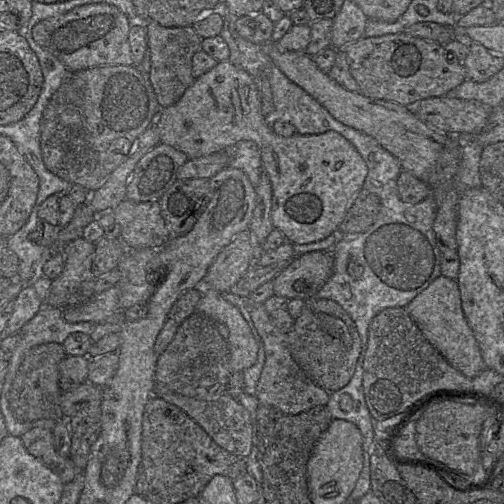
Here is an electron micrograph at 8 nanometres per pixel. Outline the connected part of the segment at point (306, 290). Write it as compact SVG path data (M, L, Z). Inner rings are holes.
M330 250L298 255L272 279L274 295L306 300L320 290L333 270L334 257Z

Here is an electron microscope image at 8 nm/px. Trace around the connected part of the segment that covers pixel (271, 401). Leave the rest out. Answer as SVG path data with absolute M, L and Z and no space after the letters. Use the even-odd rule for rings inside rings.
M250 303L250 314L265 350L265 363L255 393L260 404L273 406L285 414L292 415L319 405L327 405L331 392L316 385L294 360L288 343L288 333L273 324L263 304Z

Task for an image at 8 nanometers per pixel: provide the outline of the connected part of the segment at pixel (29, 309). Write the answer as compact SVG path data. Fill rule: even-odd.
M25 284L14 301L14 309L7 322L5 335L10 336L18 333L38 313L43 305L44 302L38 297L33 286Z

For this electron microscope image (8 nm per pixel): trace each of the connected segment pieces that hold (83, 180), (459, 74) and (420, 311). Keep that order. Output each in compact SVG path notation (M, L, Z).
M106 65L69 73L43 111L40 128L43 162L53 174L93 192L133 152L138 138L155 123L161 109L151 82L144 79L135 65Z
M404 32L362 37L338 51L343 51L348 58L350 72L358 84L359 92L373 99L384 99L403 106L417 105L430 97L445 96L467 79L463 64L457 62L455 54L448 53L443 45Z
M441 274L417 294L405 309L430 344L465 376L474 378L487 368L473 331L463 313L456 279Z

